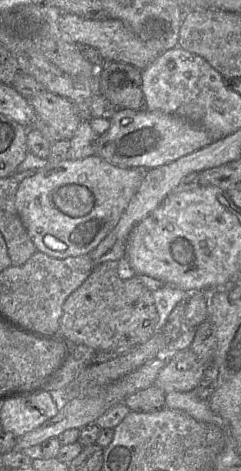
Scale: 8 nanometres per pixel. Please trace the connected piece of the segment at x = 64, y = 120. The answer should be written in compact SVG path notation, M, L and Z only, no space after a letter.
M47 90L28 99L35 113L31 128L38 130L51 143L73 137L82 122L74 102Z

